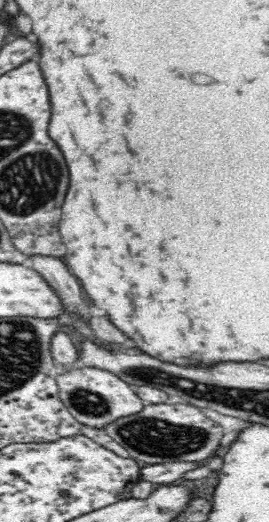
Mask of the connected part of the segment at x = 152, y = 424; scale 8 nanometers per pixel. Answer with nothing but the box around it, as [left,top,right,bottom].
[103,403,224,464]

